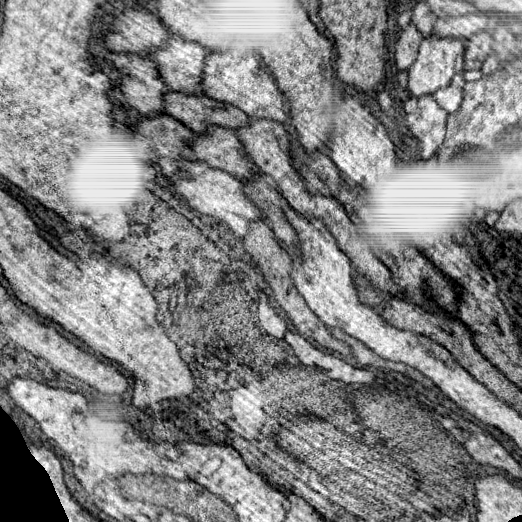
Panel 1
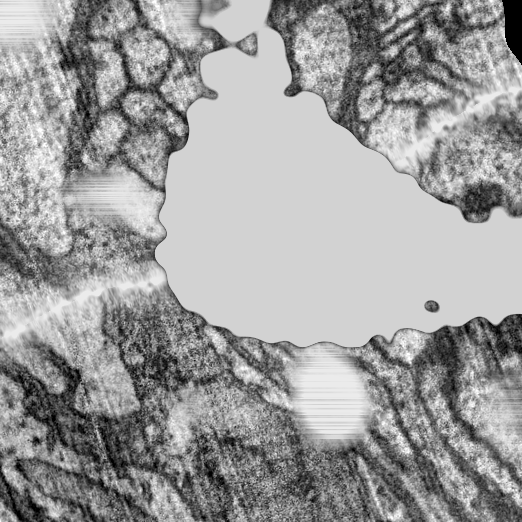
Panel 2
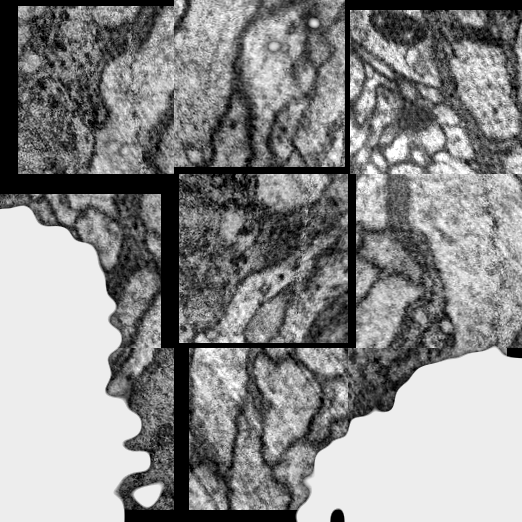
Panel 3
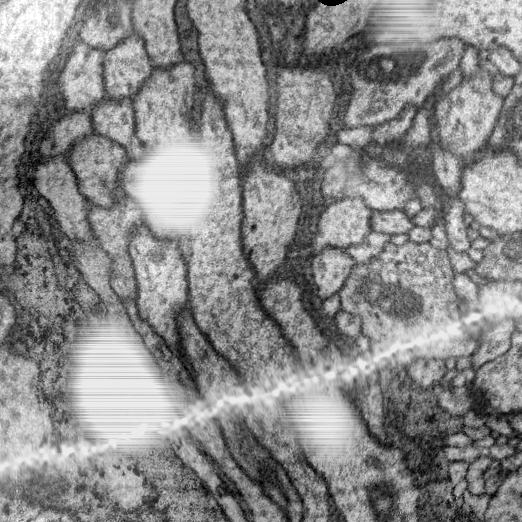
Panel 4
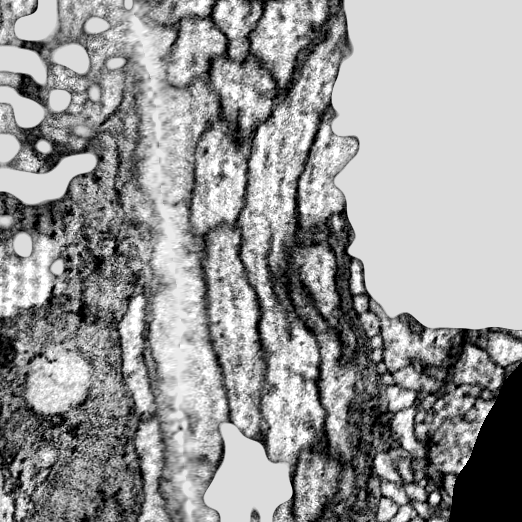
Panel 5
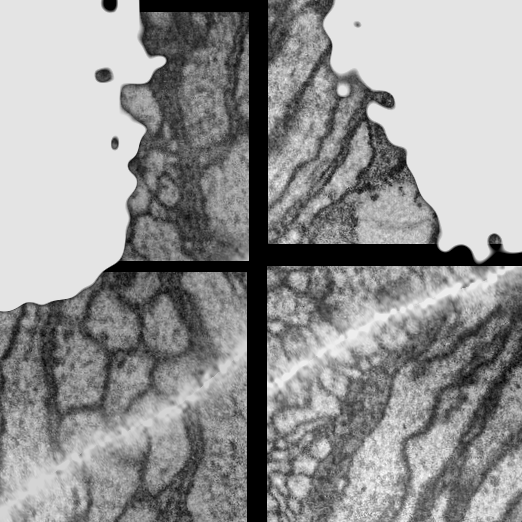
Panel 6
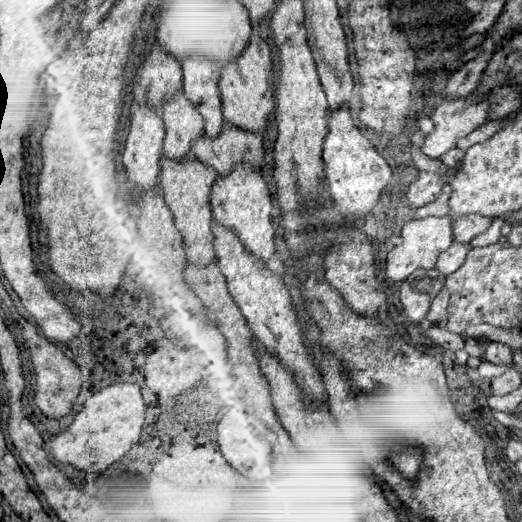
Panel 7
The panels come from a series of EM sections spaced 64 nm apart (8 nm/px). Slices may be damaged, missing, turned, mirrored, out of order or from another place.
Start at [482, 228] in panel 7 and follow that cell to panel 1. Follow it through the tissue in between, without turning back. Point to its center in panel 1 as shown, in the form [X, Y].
[479, 47]

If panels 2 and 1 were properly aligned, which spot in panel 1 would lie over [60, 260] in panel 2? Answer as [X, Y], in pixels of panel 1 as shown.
[116, 245]

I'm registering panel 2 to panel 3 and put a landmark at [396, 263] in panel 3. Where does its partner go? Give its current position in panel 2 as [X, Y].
[95, 138]

